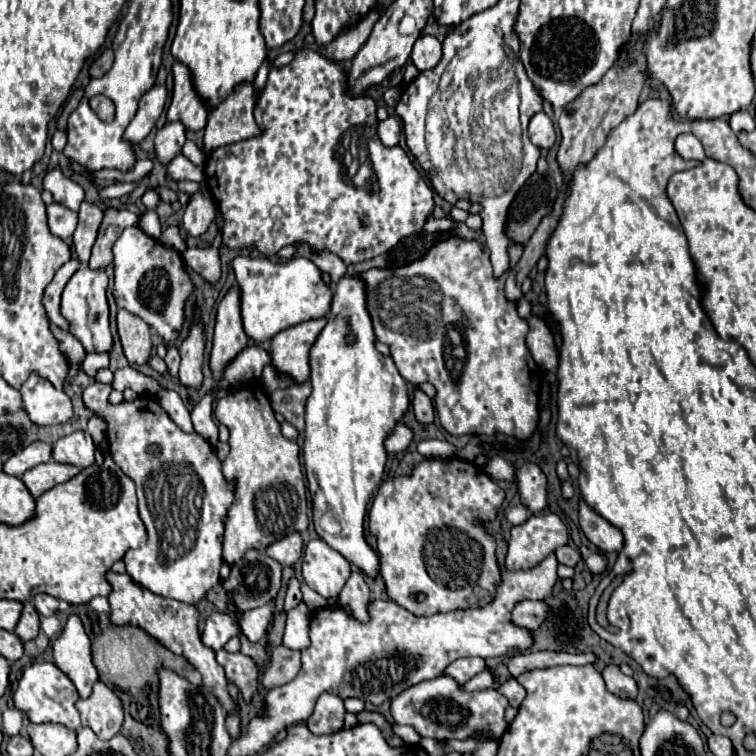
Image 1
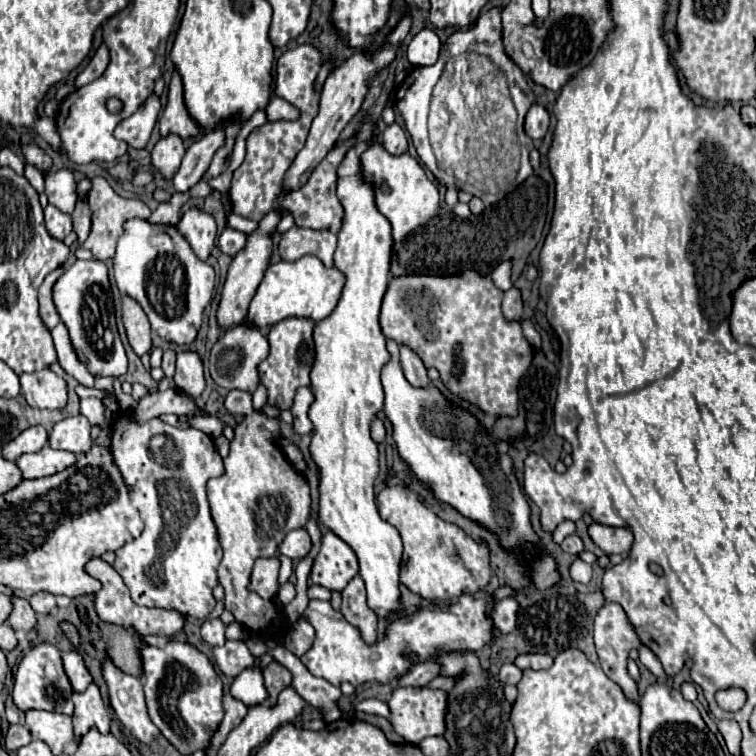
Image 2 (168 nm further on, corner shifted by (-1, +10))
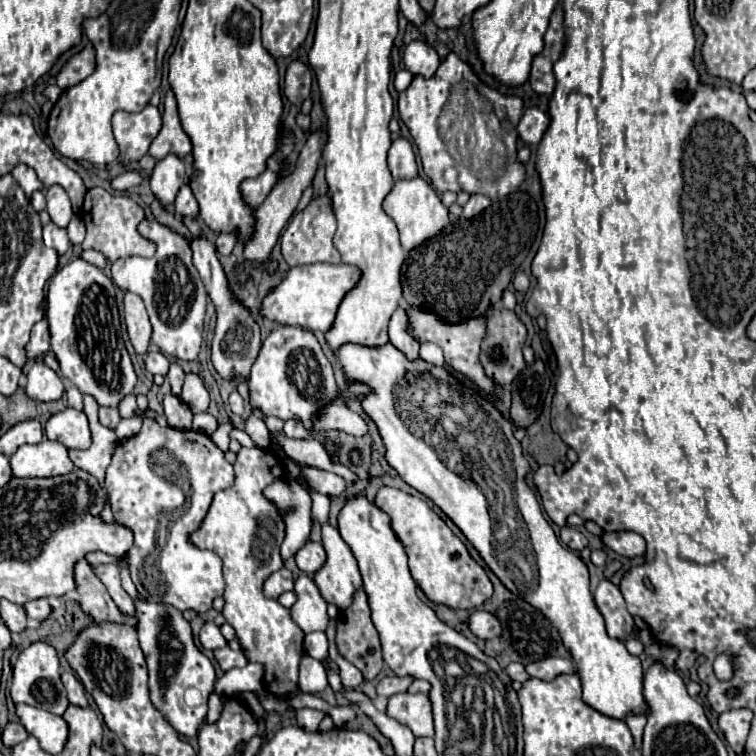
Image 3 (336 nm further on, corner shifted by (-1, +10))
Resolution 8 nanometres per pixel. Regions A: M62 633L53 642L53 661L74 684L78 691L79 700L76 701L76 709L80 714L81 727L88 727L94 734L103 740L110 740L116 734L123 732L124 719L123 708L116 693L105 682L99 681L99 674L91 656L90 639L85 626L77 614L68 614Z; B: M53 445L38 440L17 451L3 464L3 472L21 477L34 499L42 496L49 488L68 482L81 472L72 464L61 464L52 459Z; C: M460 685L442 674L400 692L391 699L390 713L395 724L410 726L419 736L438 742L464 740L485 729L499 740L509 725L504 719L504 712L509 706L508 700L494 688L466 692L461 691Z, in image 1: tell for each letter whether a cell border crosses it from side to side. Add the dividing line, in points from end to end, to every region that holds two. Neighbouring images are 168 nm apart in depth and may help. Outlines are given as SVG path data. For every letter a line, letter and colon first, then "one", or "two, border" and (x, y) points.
A: two, border (98, 681), (91, 687), (91, 692), (85, 698), (79, 699)
B: two, border (51, 459), (29, 467), (20, 476)
C: one

